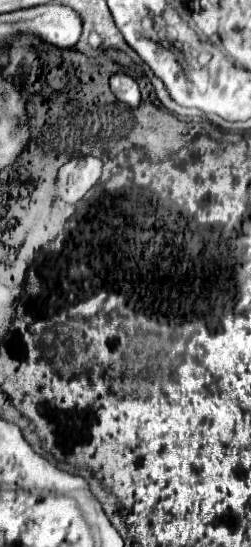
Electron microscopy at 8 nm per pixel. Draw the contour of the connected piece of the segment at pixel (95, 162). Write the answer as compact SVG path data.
M74 158L58 172L56 190L64 204L76 204L98 182L102 174L102 162L98 158Z

